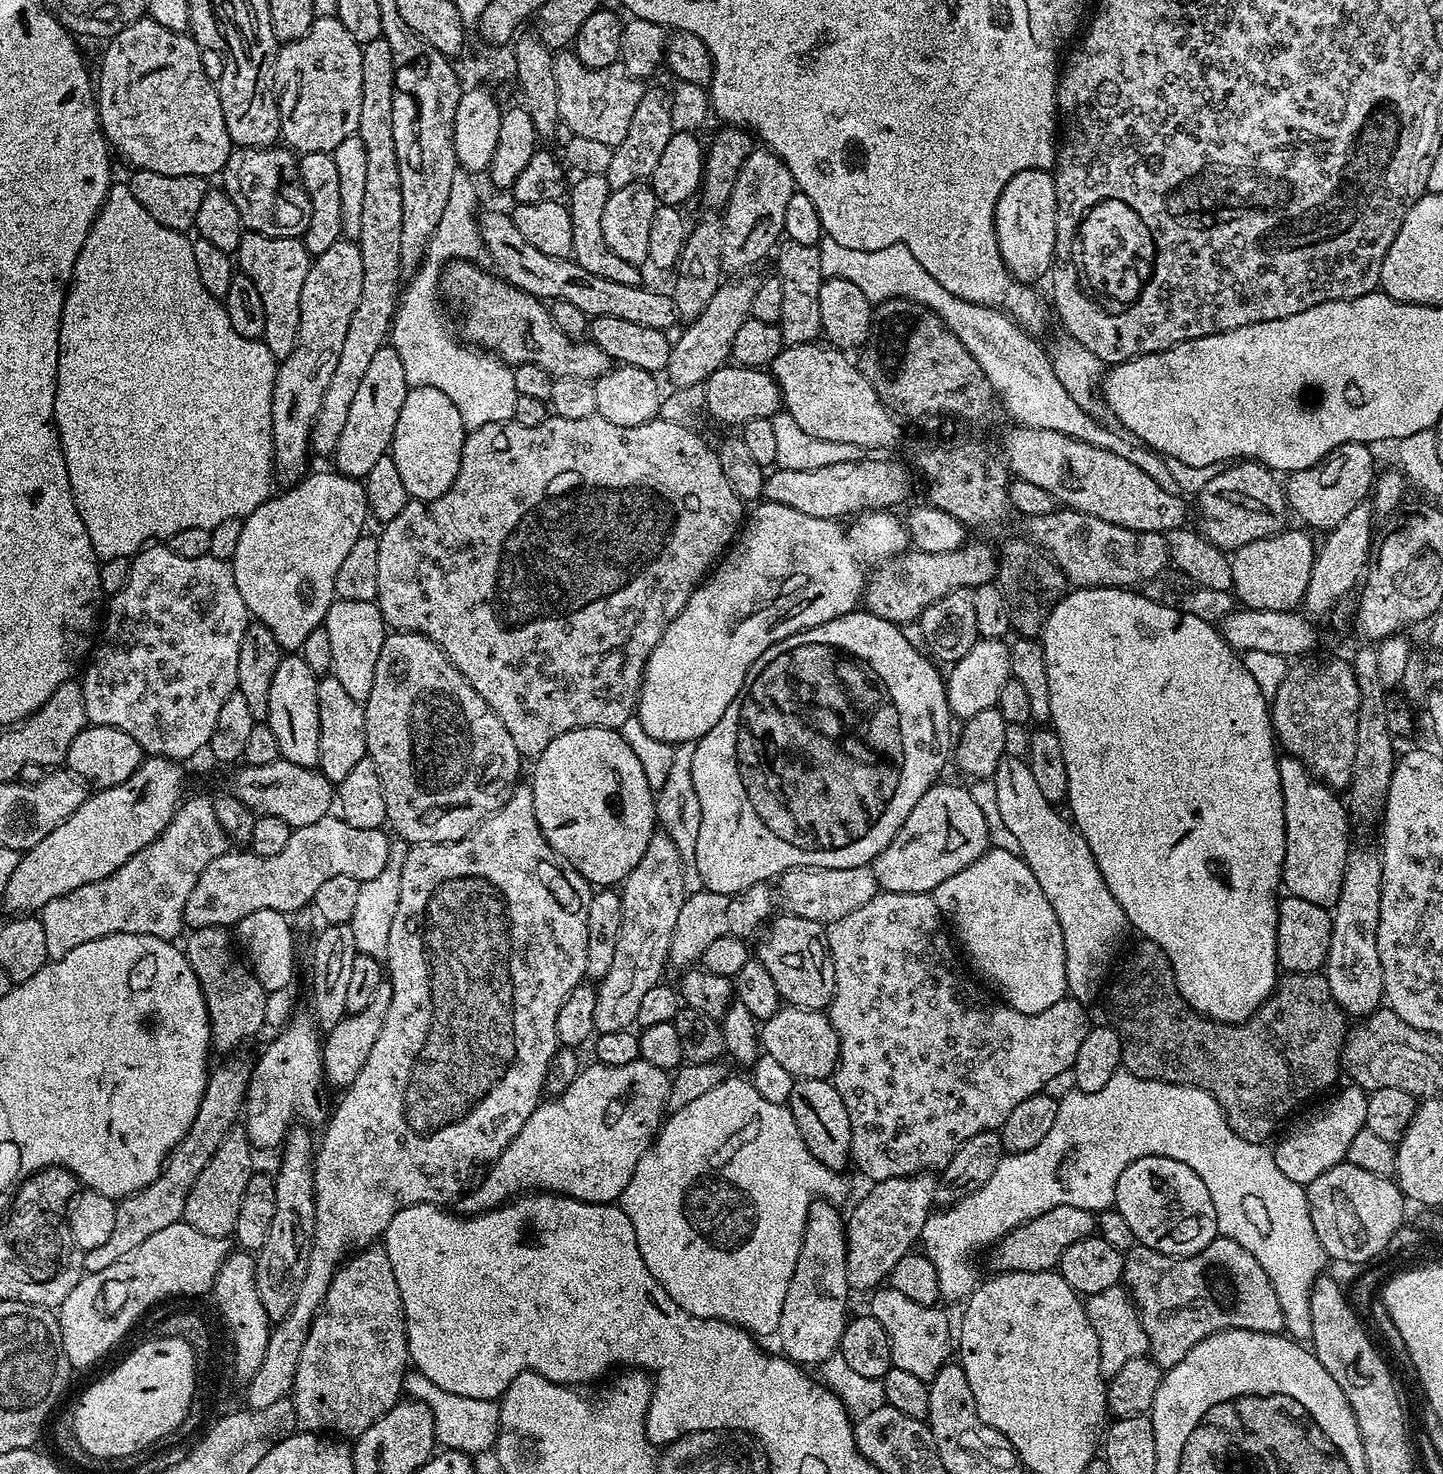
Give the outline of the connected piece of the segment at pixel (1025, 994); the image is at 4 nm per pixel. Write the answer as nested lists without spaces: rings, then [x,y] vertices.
[[[989,847],[988,851],[983,852],[977,860],[970,862],[970,866],[966,866],[966,870],[958,870],[958,874],[954,874],[954,878],[946,878],[946,882],[942,882],[936,887],[934,895],[938,910],[950,925],[954,936],[954,931],[956,931],[955,939],[957,941],[960,939],[964,943],[964,948],[968,951],[973,966],[1001,992],[997,993],[1002,997],[1004,1003],[1027,1016],[1037,1016],[1042,1010],[1050,1010],[1050,1006],[1054,1006],[1054,1002],[1065,999],[1068,983],[1066,982],[1066,954],[1064,953],[1062,926],[1058,926],[1058,914],[1054,914],[1054,906],[1050,906],[1050,902],[1046,902],[1046,894],[1042,894],[1042,886],[1038,886],[1038,878],[1034,878],[1034,874],[1030,874],[1030,866],[1025,862],[1023,856],[1015,856],[1004,849]]]

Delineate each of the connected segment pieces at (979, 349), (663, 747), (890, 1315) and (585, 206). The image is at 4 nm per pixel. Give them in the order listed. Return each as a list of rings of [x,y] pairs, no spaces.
[[[824,236],[818,247],[822,274],[830,280],[846,278],[846,282],[854,282],[854,286],[858,286],[858,290],[862,290],[862,294],[866,294],[873,305],[881,304],[883,300],[913,300],[936,312],[938,318],[942,318],[945,326],[956,335],[958,342],[962,342],[962,346],[974,354],[974,362],[982,366],[982,374],[986,374],[999,407],[1001,404],[1016,419],[1013,421],[1017,425],[1038,430],[1056,430],[1058,434],[1066,434],[1095,448],[1110,450],[1134,462],[1134,466],[1144,470],[1166,490],[1177,491],[1174,474],[1170,474],[1168,469],[1168,460],[1151,448],[1133,442],[1119,431],[1116,433],[1103,428],[1096,421],[1095,415],[1084,412],[1082,406],[1078,406],[1078,402],[1066,394],[1062,382],[1058,382],[1058,374],[1054,374],[1049,353],[1043,352],[1028,337],[1031,335],[1011,316],[999,308],[988,308],[985,304],[958,298],[958,294],[950,294],[942,282],[934,282],[934,278],[926,274],[922,262],[914,258],[905,244],[886,246],[886,250],[849,250],[846,246],[838,246],[834,238]]]
[[[635,714],[619,728],[619,734],[626,738],[626,746],[640,756],[670,756],[671,769],[660,791],[655,793],[656,819],[662,827],[663,835],[674,842],[674,850],[678,850],[678,858],[684,864],[684,886],[689,893],[701,891],[704,888],[702,878],[698,874],[696,865],[696,851],[698,850],[698,826],[702,822],[702,810],[698,806],[698,794],[694,794],[694,750],[695,743],[673,745],[662,742],[658,738],[650,738],[646,730],[642,730],[642,722]]]
[[[887,1286],[877,1287],[870,1297],[870,1314],[882,1322],[882,1330],[886,1330],[886,1338],[890,1338],[893,1368],[907,1370],[918,1378],[932,1381],[938,1370],[949,1363],[951,1356],[948,1355],[954,1352],[954,1328],[948,1325],[948,1316],[943,1312],[943,1307],[918,1306],[918,1302]]]
[[[577,175],[575,179],[571,181],[566,193],[570,227],[574,229],[571,259],[576,260],[578,266],[590,270],[590,274],[598,274],[610,282],[622,282],[626,286],[640,284],[641,269],[630,262],[622,262],[622,258],[618,258],[618,254],[614,254],[614,250],[610,250],[610,246],[606,246],[606,237],[602,234],[602,214],[606,211],[606,198],[610,198],[613,190],[608,185],[607,175]]]

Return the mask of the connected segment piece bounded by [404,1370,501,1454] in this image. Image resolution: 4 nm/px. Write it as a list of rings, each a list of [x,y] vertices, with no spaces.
[[[412,1370],[405,1375],[404,1386],[407,1395],[414,1400],[422,1401],[434,1414],[436,1439],[445,1449],[477,1454],[493,1447],[500,1435],[500,1404],[494,1400],[478,1398],[462,1398],[458,1394],[450,1394],[442,1390],[442,1386],[434,1386],[430,1378]]]

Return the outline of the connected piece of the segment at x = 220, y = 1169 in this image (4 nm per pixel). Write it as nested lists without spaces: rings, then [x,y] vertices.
[[[237,1126],[218,1146],[218,1154],[206,1162],[206,1170],[198,1174],[198,1182],[190,1190],[190,1198],[186,1198],[186,1210],[183,1223],[194,1226],[202,1234],[231,1237],[234,1233],[234,1222],[238,1222],[238,1209],[242,1206],[242,1194],[246,1194],[246,1182],[250,1182],[254,1171],[252,1165],[254,1149],[248,1140],[243,1127]]]

